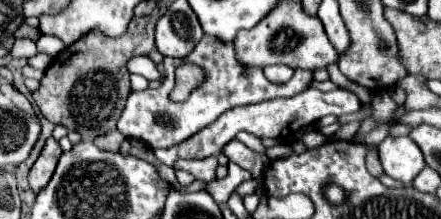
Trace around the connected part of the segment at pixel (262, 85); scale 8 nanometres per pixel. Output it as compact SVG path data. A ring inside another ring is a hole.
M209 34L201 38L201 42L195 46L195 50L185 58L165 58L165 78L159 88L147 88L143 92L131 92L129 102L125 104L125 110L117 122L117 130L127 136L141 140L149 144L151 148L169 148L175 144L181 144L185 138L193 136L195 132L203 130L211 122L215 122L223 112L229 108L245 106L245 104L257 104L261 100L269 98L289 98L293 94L301 94L305 88L309 88L313 80L311 70L295 70L293 78L285 84L271 84L261 68L253 66L241 66L235 58L235 48L231 42L221 42ZM183 62L199 64L207 72L207 80L201 88L193 90L191 96L185 102L173 102L169 98L169 92L173 90L173 70L181 66Z

